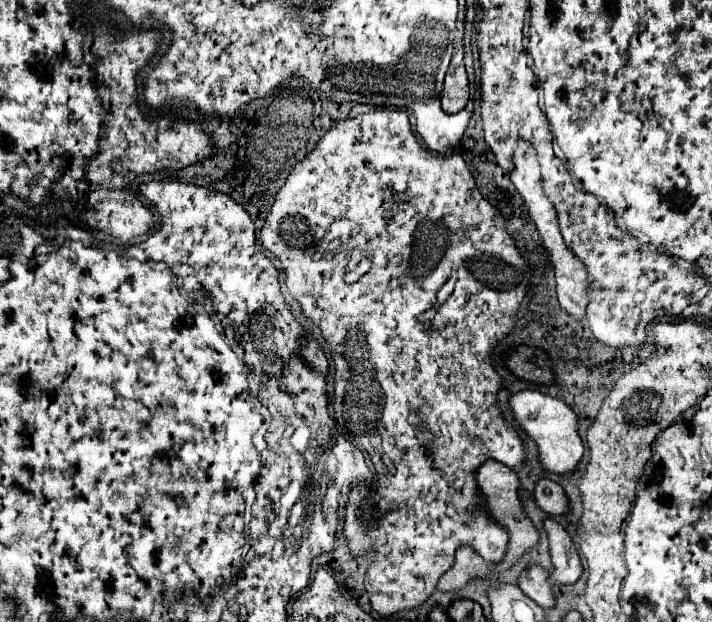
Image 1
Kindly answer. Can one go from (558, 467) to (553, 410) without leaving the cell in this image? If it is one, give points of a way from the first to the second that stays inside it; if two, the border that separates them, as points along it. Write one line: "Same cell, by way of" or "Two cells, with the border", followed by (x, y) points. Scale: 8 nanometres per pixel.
Same cell, by way of (549, 423)

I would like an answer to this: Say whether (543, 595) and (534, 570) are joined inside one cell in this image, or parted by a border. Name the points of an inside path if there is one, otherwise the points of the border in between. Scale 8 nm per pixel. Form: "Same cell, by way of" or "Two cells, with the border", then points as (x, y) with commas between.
Same cell, by way of (542, 583)

